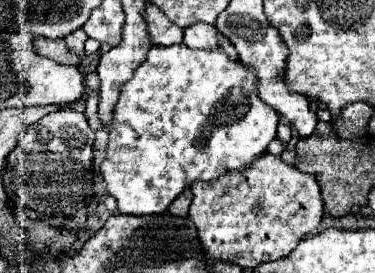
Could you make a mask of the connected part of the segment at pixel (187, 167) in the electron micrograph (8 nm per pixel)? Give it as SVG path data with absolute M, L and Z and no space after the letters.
M186 44L152 46L146 62L120 88L112 122L106 126L110 138L100 172L108 194L116 198L122 214L160 214L194 180L212 182L226 170L244 170L250 166L276 138L278 122L280 114L258 98L254 68L240 60L230 60L222 50L192 50Z

